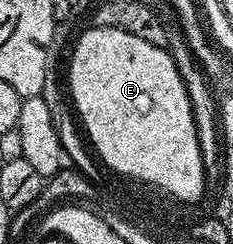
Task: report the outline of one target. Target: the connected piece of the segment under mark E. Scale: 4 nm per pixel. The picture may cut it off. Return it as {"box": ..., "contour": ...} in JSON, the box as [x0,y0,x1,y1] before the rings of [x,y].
{"box":[68,27,208,202],"contour":[[[93,27],[87,29],[87,33],[75,43],[74,54],[70,57],[70,85],[68,84],[68,93],[72,98],[72,105],[76,110],[77,120],[84,130],[93,152],[100,158],[101,164],[106,164],[115,174],[121,170],[126,170],[126,173],[146,178],[148,183],[164,185],[166,189],[172,191],[175,202],[200,200],[202,192],[208,188],[208,182],[202,156],[200,155],[200,139],[196,135],[196,119],[193,118],[192,103],[188,99],[188,91],[184,87],[184,79],[180,79],[180,71],[176,71],[176,63],[172,63],[172,59],[166,49],[161,49],[152,43],[148,43],[148,39],[144,39],[140,35],[132,35],[128,31],[120,31],[119,29],[96,29]]]}

